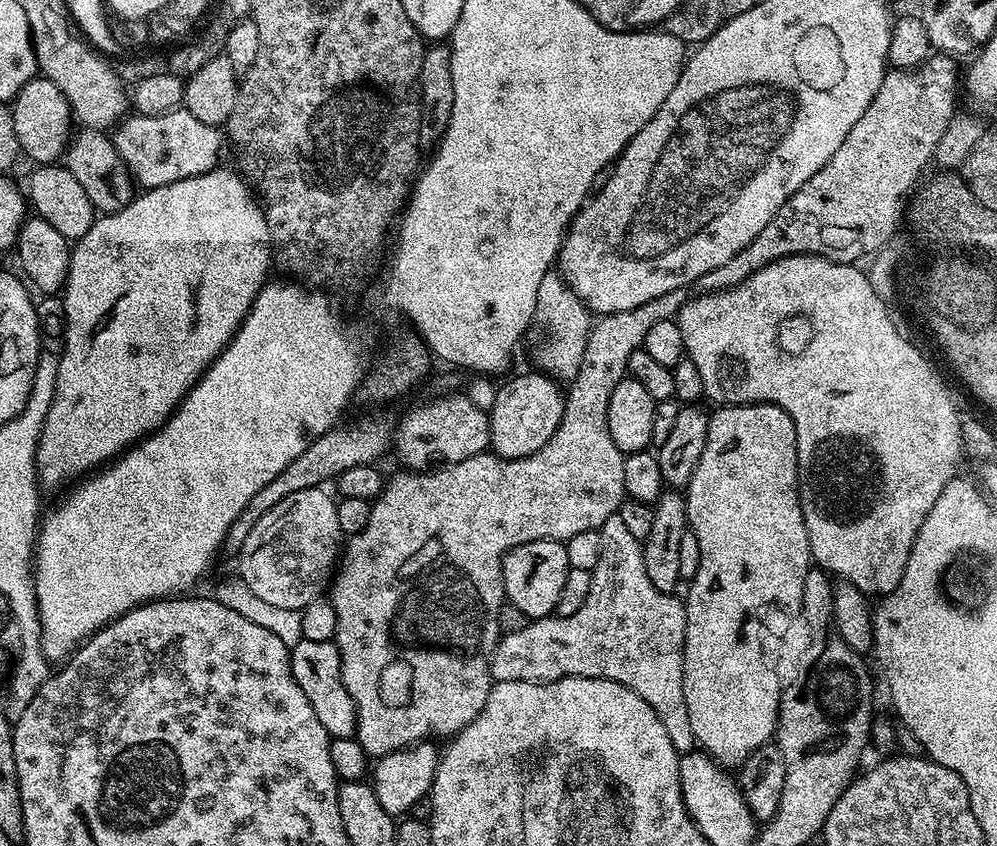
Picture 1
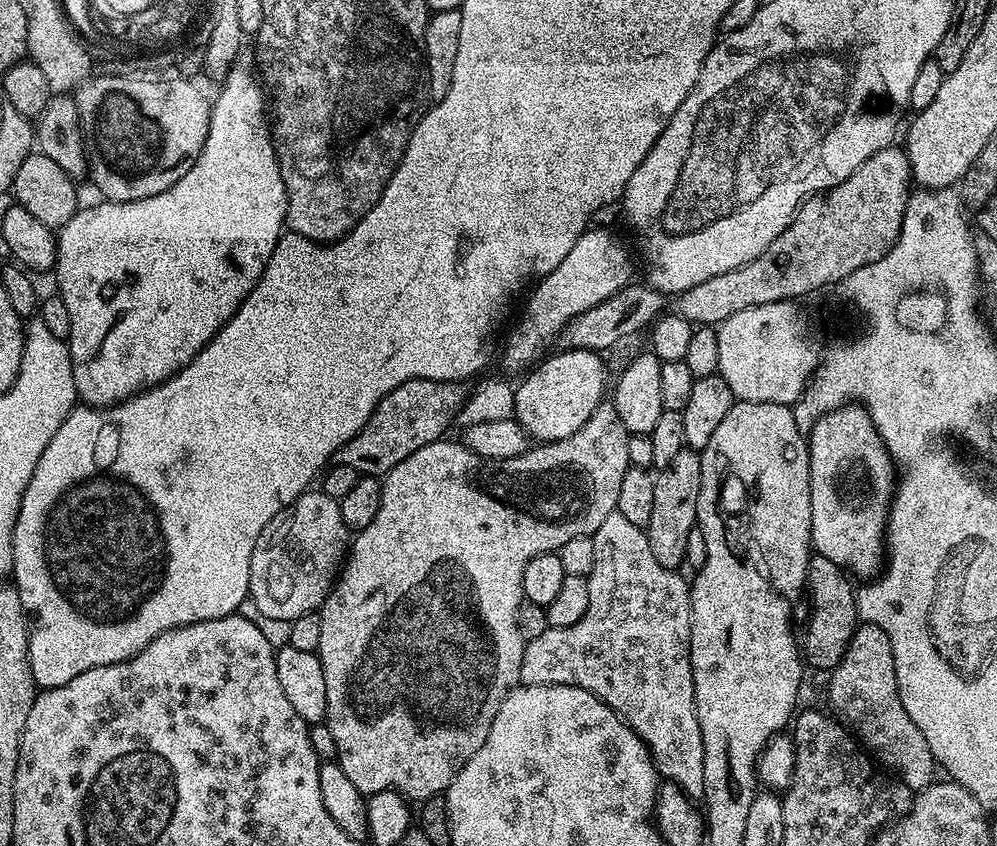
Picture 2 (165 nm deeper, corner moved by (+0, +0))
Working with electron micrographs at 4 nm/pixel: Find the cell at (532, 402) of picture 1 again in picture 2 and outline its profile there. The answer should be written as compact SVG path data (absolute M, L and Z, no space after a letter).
M584 348L560 350L557 356L543 357L523 377L524 381L515 385L514 419L522 425L529 437L536 442L551 442L570 438L574 430L585 425L590 414L606 399L604 383L608 376L604 373L601 353L587 352Z

